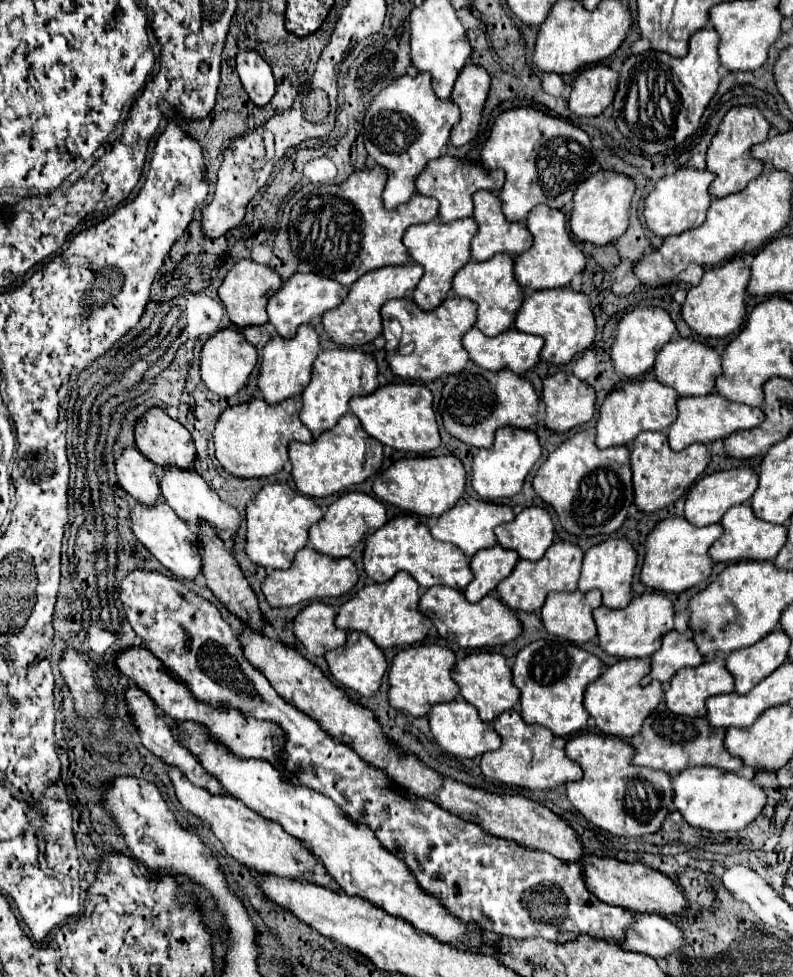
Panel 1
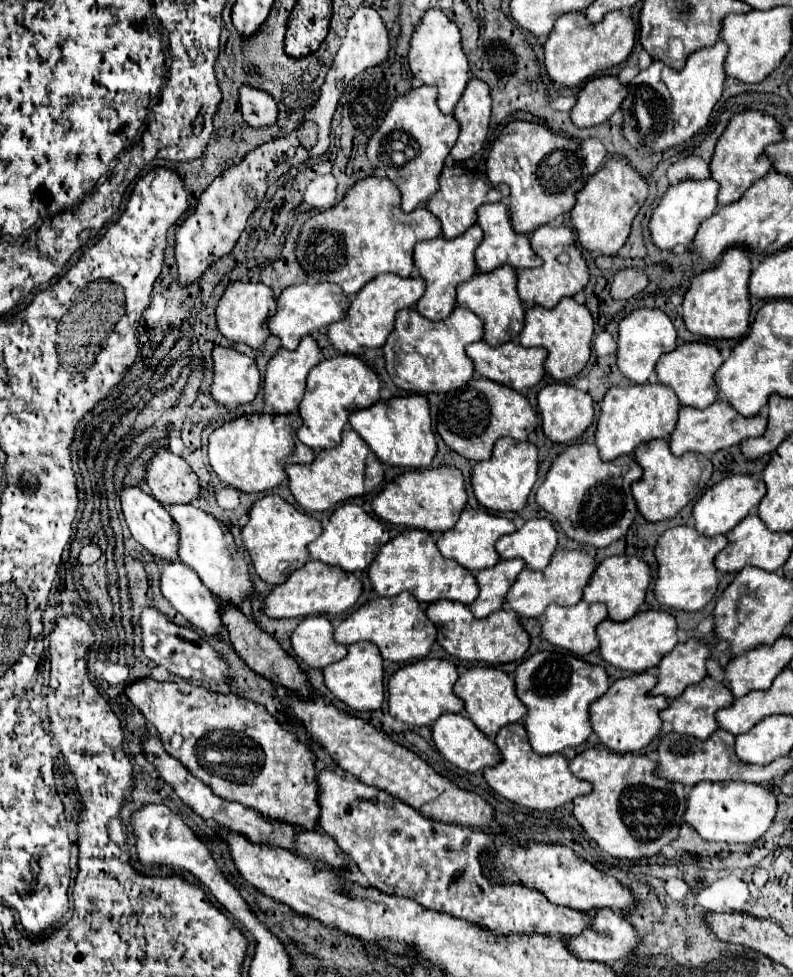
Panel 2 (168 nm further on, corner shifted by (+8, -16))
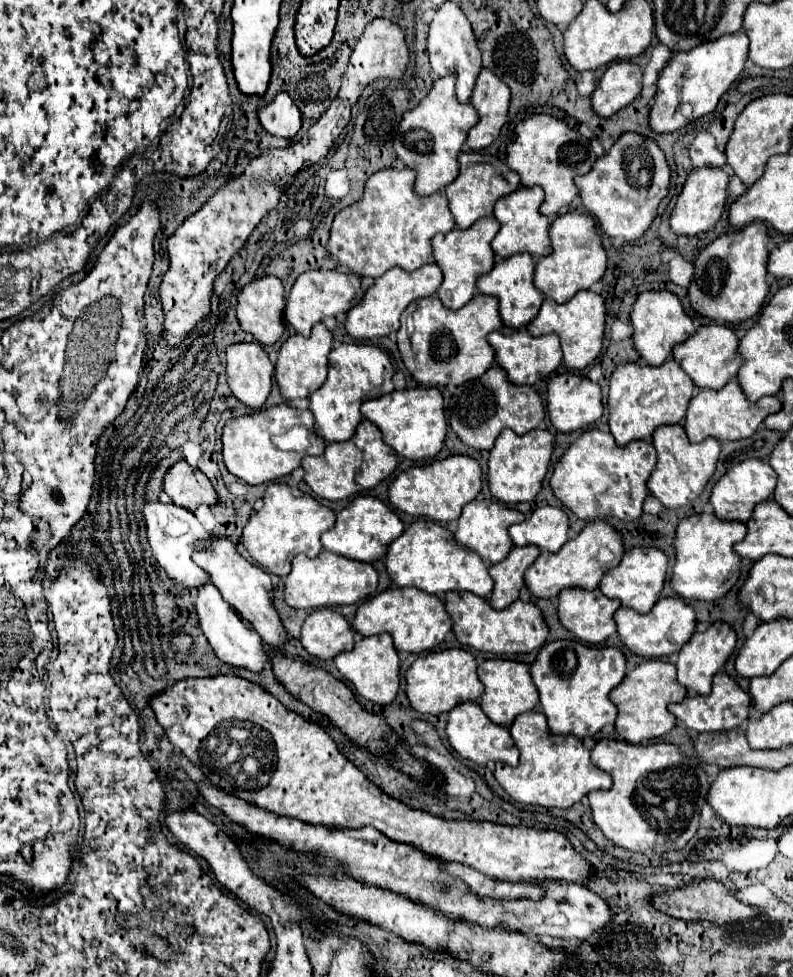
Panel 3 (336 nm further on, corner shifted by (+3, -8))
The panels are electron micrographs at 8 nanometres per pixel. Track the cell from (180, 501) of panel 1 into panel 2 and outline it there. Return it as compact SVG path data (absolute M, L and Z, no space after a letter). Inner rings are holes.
M172 504L172 506L166 506L166 510L174 518L174 522L178 524L178 530L180 530L180 540L178 540L180 560L184 564L188 564L194 572L198 572L202 582L222 602L240 606L242 598L252 594L252 582L250 582L250 574L248 574L248 564L238 554L230 528L194 504Z

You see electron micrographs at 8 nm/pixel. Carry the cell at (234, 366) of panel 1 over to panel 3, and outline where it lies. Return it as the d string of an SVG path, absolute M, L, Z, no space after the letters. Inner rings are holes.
M257 342L227 348L227 382L233 396L245 406L261 410L271 392L273 374L275 366Z

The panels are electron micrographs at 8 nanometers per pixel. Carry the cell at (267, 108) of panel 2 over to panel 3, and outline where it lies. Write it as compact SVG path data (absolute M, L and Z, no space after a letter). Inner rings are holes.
M281 92L269 106L259 110L259 120L269 134L279 138L293 138L301 130L303 114L293 104L293 100Z

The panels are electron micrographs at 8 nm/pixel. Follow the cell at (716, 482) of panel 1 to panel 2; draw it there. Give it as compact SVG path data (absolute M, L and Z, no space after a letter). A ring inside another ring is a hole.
M728 476L722 482L710 486L694 504L692 508L692 518L694 518L694 528L702 536L718 536L730 532L742 518L748 516L750 510L758 506L762 496L766 494L766 486L762 480L754 480L752 476Z

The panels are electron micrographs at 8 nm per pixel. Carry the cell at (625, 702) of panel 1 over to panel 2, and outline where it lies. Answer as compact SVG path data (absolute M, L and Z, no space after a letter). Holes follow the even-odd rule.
M648 672L632 674L626 678L614 680L608 692L590 706L590 724L604 748L614 752L638 752L644 746L648 746L652 738L658 736L660 724L662 724L658 712L668 706L668 700L666 696L652 696L650 690L654 686L656 686L654 674L648 674Z

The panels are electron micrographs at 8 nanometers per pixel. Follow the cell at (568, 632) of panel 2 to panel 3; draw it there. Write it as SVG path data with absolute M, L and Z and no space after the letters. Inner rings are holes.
M565 588L557 606L561 624L585 644L601 644L617 630L613 614L619 608L621 602L603 596L599 588L593 592Z

